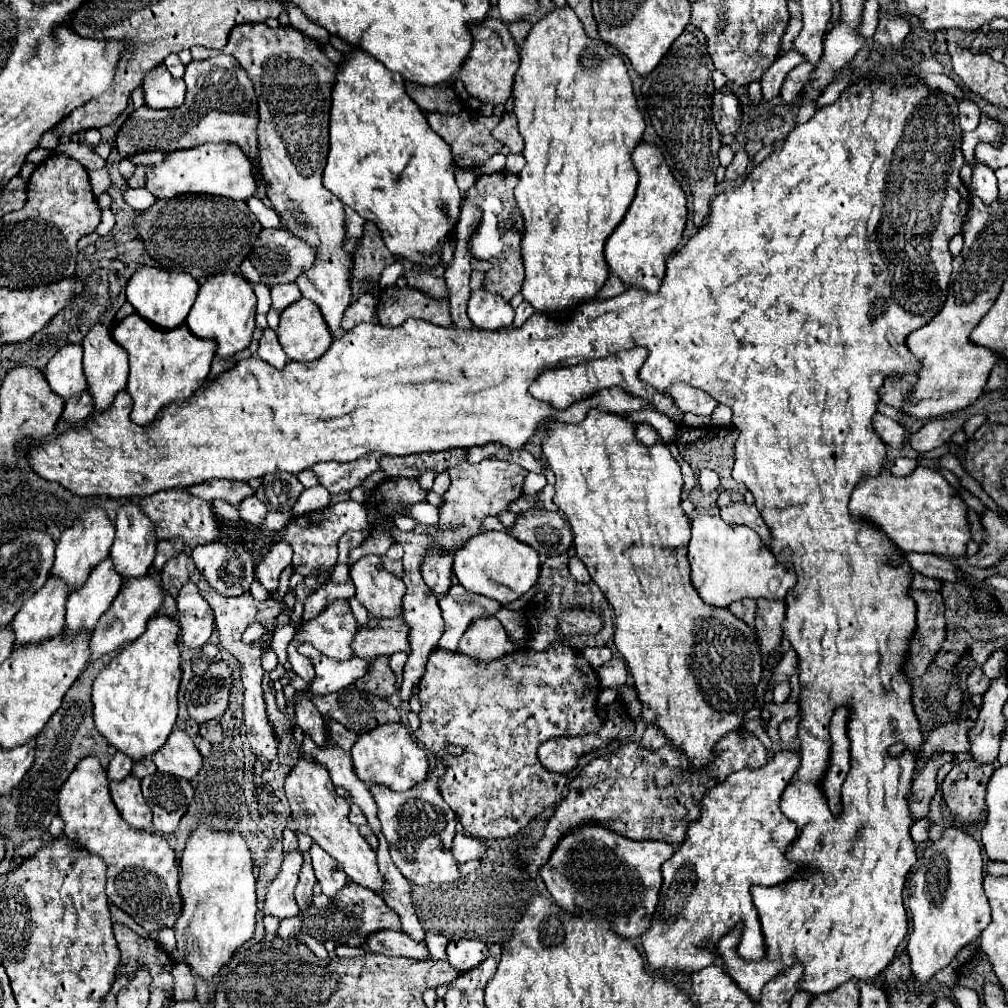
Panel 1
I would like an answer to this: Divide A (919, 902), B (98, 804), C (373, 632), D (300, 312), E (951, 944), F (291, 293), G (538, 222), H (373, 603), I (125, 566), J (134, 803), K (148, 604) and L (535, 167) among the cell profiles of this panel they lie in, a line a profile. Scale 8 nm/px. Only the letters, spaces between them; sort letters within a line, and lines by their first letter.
A E
B
C
D
F
G L
H
I
J
K

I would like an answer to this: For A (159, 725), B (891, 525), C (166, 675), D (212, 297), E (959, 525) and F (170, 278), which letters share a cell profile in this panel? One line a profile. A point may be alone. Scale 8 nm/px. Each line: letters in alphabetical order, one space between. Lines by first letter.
A C
B E
D
F

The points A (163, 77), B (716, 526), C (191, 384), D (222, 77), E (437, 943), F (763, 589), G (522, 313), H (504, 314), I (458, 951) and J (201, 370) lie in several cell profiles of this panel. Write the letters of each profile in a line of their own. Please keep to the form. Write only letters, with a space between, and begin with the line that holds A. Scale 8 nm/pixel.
A
B F
C J
D
E
G
H
I

